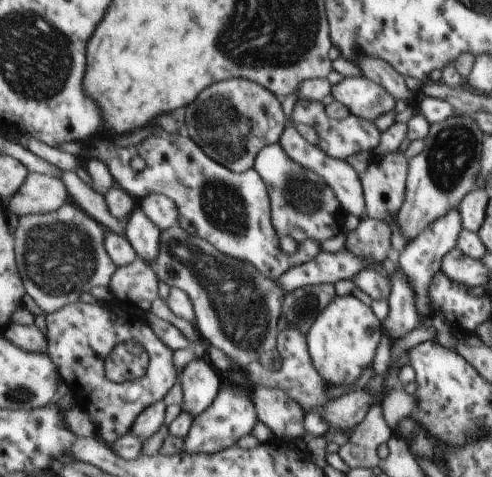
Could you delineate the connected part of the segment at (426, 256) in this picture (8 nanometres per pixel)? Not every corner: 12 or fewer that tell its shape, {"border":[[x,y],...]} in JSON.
{"border":[[459,211],[433,220],[399,252],[421,320],[444,255],[456,247]]}

